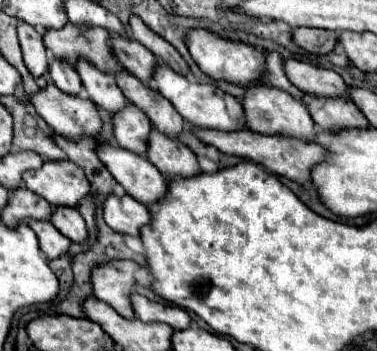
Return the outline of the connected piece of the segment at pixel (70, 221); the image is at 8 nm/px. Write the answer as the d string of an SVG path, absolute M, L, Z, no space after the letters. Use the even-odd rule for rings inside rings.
M56 207L54 213L52 213L52 217L50 217L50 221L70 241L82 243L88 237L84 219L82 219L82 215L78 213L76 207Z

